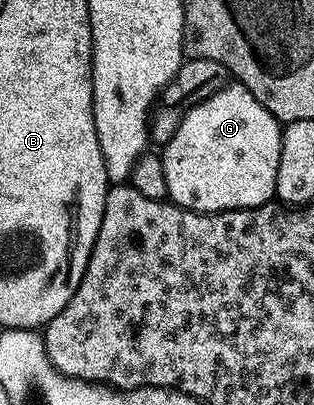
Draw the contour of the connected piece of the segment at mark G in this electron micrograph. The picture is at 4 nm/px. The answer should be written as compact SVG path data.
M229 81L212 95L196 103L184 114L174 137L163 144L162 158L166 169L168 199L188 211L215 213L217 211L240 211L243 207L260 207L275 196L280 160L281 124L240 83Z

